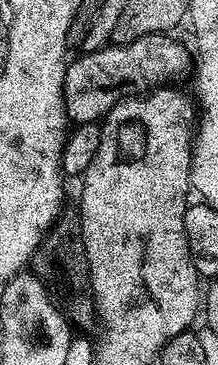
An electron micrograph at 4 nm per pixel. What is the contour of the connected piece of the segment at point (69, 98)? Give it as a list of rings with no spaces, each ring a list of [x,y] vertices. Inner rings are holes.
[[[170,33],[149,35],[148,37],[140,37],[131,43],[114,43],[95,51],[79,54],[79,59],[71,58],[66,64],[66,76],[64,77],[64,85],[62,86],[62,102],[66,109],[67,120],[74,125],[80,123],[98,123],[113,107],[118,106],[118,102],[121,99],[149,92],[151,89],[157,88],[159,84],[169,84],[169,79],[188,70],[190,63],[192,67],[191,48],[189,51],[184,44],[177,43],[173,39],[174,37]]]

